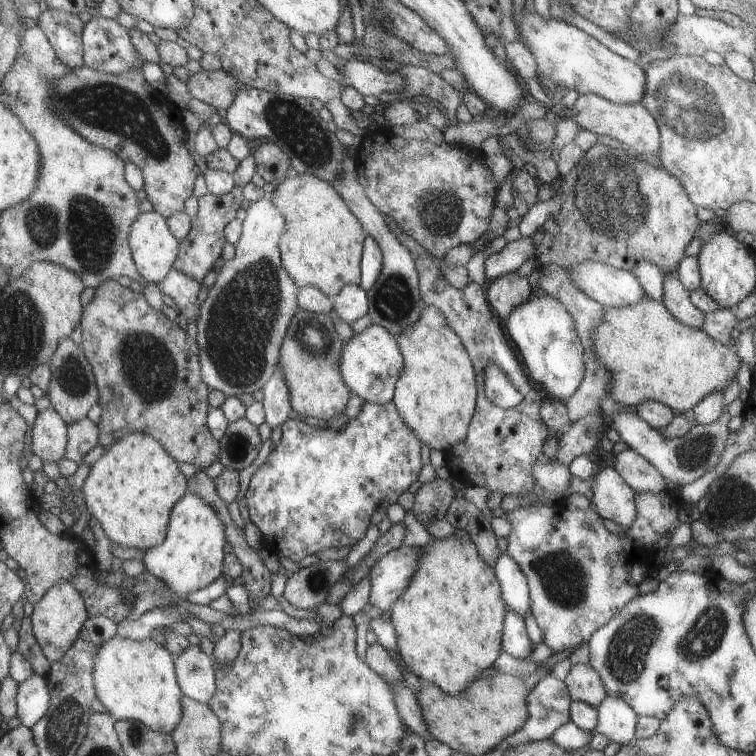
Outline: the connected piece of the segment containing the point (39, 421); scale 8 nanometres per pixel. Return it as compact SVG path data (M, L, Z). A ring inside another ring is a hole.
M52 407L36 414L32 428L33 454L43 462L57 462L66 452L67 422Z

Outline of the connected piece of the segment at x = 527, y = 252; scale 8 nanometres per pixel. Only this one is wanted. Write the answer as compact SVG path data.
M522 235L520 240L511 241L500 252L491 254L485 260L485 278L494 280L504 276L504 273L517 272L517 270L530 258L534 259L536 248L534 248L533 237Z

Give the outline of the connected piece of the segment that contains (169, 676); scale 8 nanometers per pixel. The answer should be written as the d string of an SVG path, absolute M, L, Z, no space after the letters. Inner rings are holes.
M114 635L98 646L92 662L96 698L115 720L137 721L146 728L171 735L182 721L182 692L174 655L151 638L130 640Z

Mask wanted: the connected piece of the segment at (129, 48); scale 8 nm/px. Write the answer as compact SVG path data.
M93 11L93 17L90 22L85 24L82 33L84 39L84 66L94 69L104 74L120 74L128 70L142 70L144 60L138 58L138 50L134 48L133 39L130 38L130 31L120 25L116 19L104 18L96 15Z

